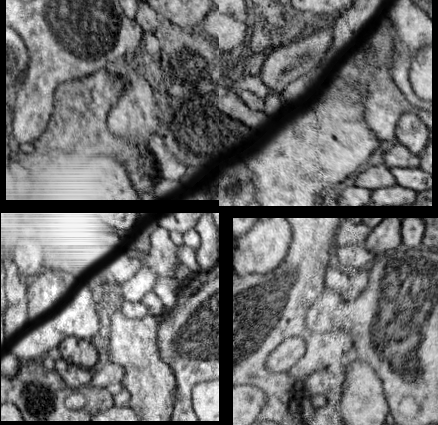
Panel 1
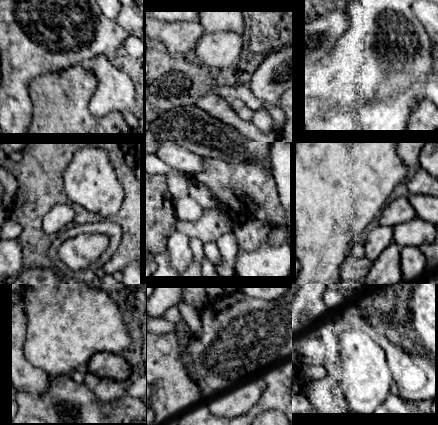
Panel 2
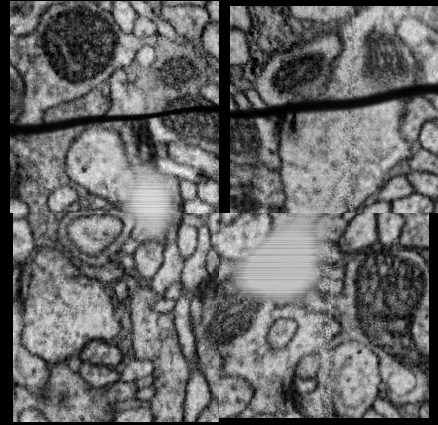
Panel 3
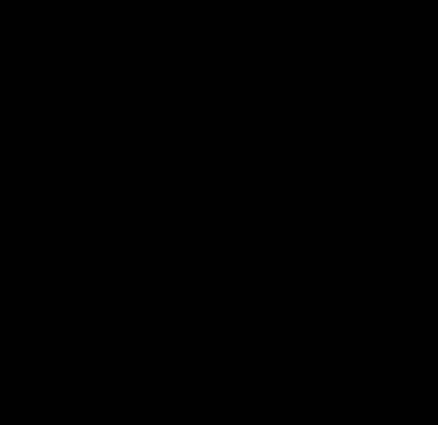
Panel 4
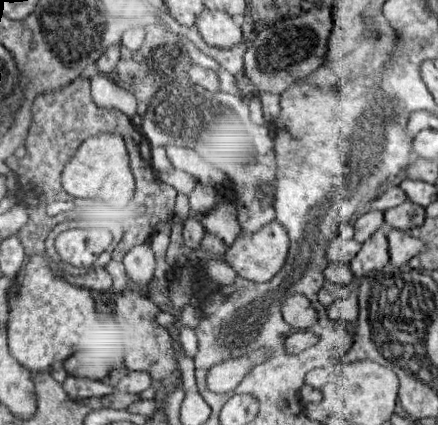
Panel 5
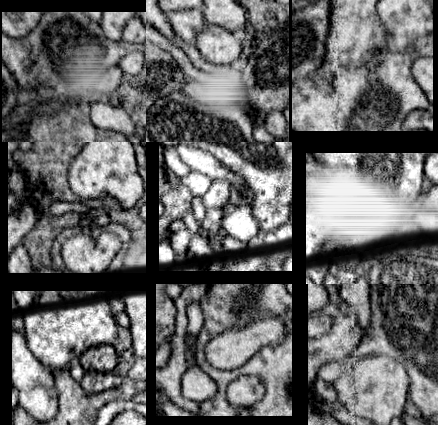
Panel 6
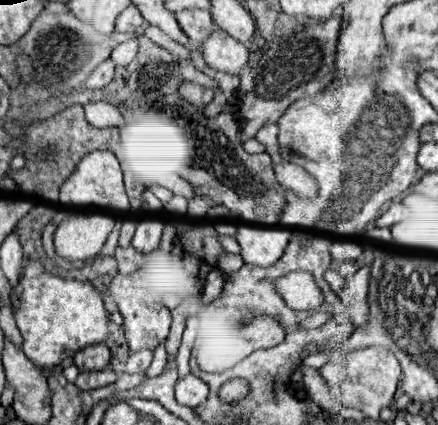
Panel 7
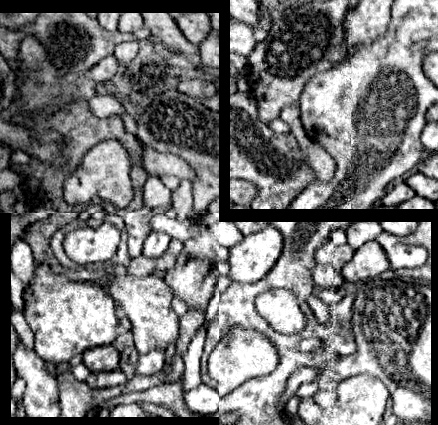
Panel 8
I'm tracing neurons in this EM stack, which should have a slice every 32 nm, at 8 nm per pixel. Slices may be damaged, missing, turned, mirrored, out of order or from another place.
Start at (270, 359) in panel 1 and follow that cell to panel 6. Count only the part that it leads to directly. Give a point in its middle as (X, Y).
(312, 328)

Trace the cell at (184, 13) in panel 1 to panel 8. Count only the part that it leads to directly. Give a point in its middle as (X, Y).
(195, 26)

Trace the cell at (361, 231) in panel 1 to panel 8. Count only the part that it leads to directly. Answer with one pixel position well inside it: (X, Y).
(330, 254)

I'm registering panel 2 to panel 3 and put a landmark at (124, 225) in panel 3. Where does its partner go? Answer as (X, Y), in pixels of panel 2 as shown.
(113, 240)

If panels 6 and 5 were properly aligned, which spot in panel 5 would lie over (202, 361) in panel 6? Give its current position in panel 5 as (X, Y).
(200, 388)

